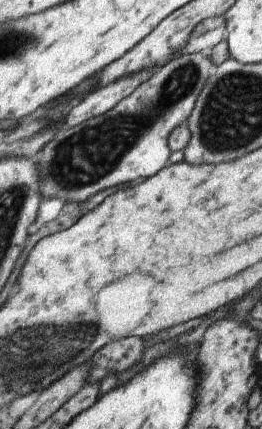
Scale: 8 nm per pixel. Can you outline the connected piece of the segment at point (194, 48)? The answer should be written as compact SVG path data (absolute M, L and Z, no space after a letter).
M215 16L204 19L191 32L188 44L180 52L181 54L190 54L197 52L208 53L221 40L226 39L226 19L225 16Z

